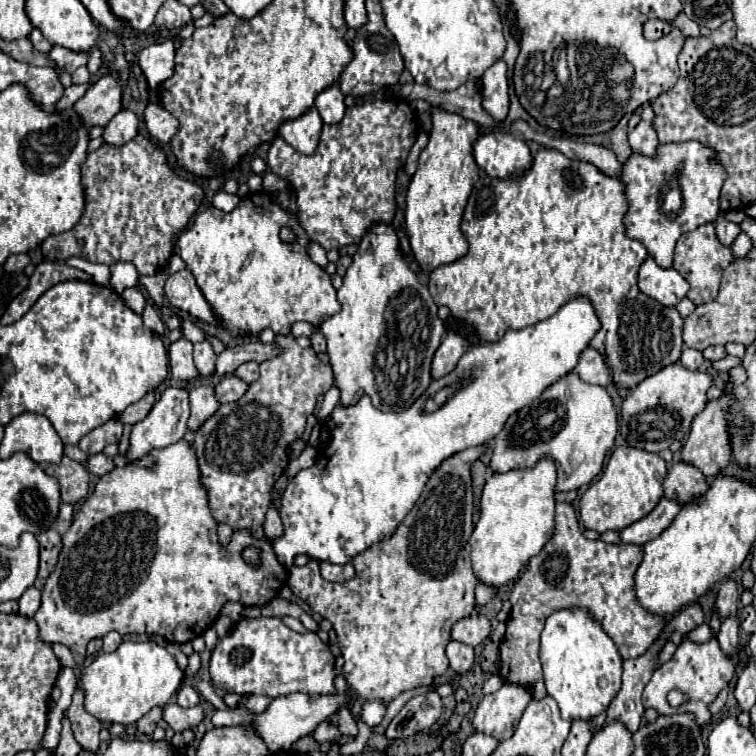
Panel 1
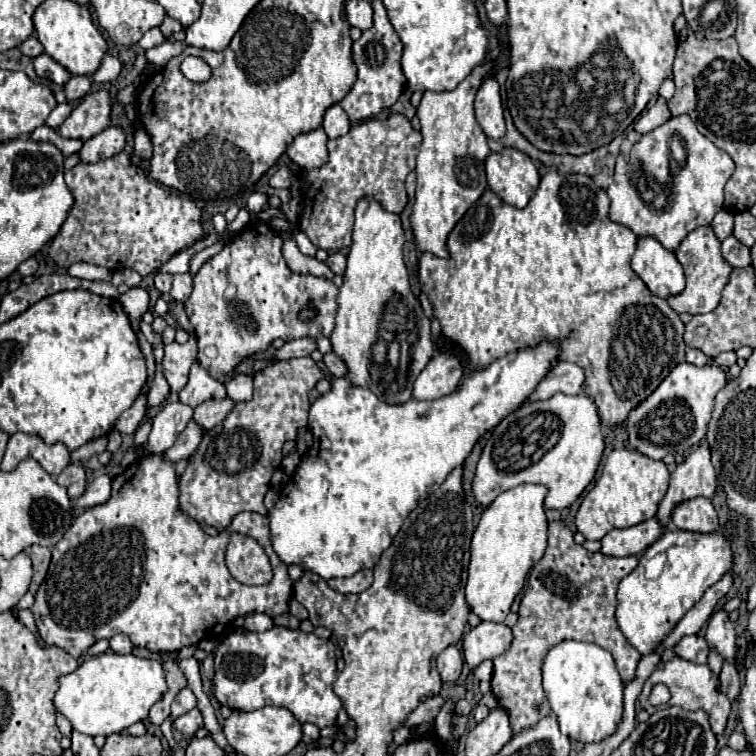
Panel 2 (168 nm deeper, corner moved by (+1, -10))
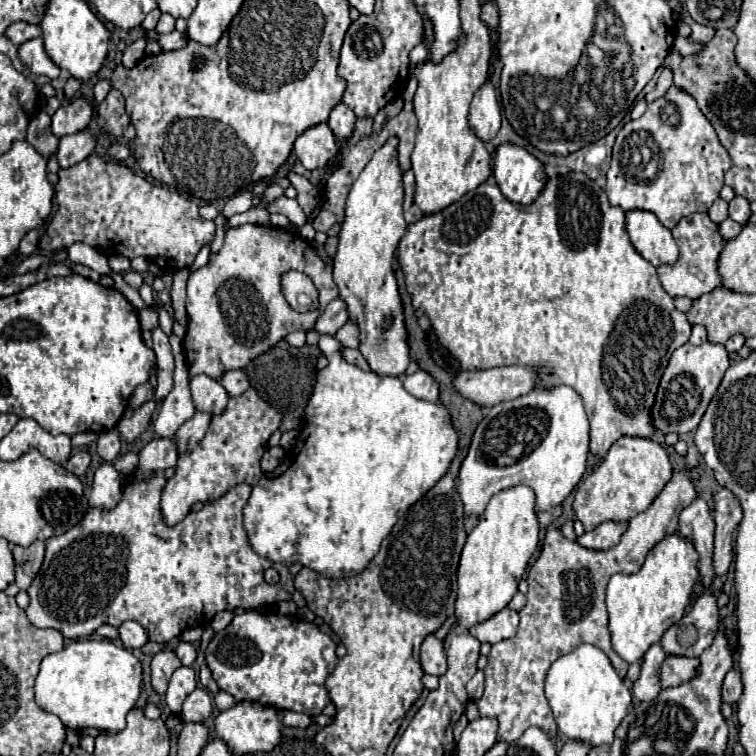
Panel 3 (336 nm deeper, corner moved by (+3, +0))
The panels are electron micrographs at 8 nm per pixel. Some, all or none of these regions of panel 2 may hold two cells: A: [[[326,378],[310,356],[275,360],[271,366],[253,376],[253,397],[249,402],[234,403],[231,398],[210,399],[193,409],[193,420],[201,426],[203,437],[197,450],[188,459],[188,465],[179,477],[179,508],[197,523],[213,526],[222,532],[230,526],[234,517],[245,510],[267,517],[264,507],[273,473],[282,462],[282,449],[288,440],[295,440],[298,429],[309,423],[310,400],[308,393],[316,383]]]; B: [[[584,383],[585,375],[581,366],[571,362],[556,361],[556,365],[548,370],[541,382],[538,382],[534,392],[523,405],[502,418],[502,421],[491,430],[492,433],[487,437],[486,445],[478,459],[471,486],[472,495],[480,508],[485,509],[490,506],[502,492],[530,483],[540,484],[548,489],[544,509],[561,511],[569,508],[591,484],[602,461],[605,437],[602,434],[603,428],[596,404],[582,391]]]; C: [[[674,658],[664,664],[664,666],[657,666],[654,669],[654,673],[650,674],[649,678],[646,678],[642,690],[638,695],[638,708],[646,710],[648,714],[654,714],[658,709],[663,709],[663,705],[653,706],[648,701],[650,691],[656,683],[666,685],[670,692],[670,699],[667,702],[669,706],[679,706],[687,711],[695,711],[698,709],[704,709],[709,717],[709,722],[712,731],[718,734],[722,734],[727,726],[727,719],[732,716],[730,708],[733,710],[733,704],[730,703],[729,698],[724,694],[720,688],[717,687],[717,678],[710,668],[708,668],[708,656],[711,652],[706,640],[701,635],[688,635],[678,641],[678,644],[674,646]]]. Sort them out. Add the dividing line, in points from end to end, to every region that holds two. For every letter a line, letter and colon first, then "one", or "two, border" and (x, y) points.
A: two, border (235, 403), (217, 425), (203, 433)
B: two, border (582, 393), (554, 393), (548, 398), (523, 405)
C: two, border (674, 655), (690, 661), (706, 665)

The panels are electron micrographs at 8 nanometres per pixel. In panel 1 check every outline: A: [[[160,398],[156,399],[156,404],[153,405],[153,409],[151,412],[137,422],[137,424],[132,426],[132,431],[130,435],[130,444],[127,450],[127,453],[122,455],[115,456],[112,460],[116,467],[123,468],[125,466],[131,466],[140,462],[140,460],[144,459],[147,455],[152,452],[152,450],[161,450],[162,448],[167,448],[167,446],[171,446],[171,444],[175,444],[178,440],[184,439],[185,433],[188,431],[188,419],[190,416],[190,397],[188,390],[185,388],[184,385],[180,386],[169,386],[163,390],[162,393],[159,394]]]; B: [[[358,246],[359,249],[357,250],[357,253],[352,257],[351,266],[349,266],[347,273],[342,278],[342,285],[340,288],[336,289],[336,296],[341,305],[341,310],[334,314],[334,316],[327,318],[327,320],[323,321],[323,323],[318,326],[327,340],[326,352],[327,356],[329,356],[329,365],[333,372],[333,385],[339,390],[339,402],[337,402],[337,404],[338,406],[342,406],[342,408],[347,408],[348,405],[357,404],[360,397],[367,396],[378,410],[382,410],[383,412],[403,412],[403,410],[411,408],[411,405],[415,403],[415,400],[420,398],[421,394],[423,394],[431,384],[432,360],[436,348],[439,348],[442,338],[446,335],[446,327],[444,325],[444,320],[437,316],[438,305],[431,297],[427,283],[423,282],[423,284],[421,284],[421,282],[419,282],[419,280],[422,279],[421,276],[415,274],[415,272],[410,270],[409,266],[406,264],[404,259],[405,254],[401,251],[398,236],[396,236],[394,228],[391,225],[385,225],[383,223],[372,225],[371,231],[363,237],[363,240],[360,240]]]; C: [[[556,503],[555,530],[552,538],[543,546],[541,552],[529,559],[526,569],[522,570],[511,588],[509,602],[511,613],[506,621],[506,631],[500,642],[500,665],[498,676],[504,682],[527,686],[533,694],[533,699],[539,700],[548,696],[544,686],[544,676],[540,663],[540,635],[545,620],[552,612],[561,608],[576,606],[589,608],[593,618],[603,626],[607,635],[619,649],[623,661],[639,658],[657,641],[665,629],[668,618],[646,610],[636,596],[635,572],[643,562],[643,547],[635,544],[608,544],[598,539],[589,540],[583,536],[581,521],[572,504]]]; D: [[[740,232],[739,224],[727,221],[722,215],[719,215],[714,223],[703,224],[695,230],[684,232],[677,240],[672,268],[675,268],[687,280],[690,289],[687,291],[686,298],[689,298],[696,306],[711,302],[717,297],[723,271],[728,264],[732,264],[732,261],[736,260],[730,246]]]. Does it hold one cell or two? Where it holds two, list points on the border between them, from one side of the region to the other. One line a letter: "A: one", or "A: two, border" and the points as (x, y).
A: one
B: one
C: one
D: two, border (714, 223), (716, 238), (720, 243), (729, 248)

